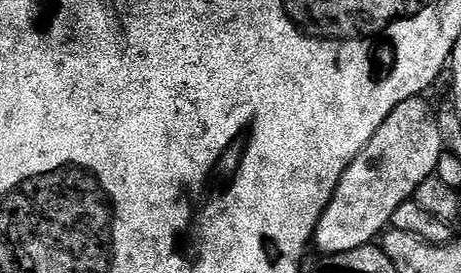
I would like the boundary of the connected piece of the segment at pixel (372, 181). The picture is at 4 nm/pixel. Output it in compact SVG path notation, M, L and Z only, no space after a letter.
M410 100L396 106L379 132L371 136L367 148L343 172L313 233L313 242L322 255L351 252L380 239L392 223L395 208L410 201L423 180L436 175L443 153L439 124L434 107L421 101L425 100Z

